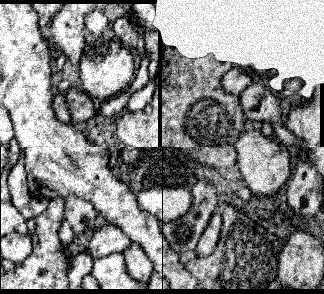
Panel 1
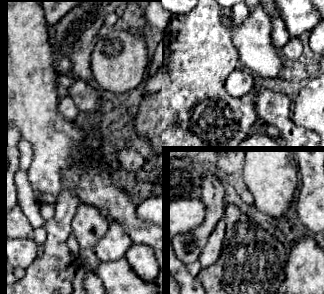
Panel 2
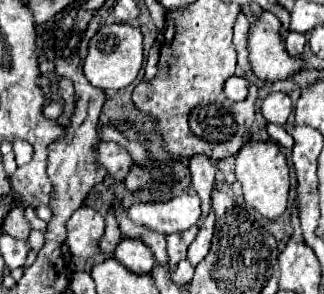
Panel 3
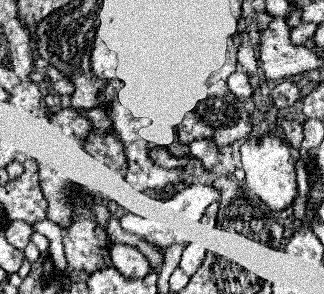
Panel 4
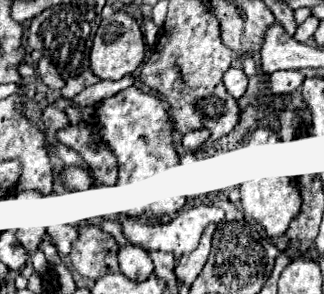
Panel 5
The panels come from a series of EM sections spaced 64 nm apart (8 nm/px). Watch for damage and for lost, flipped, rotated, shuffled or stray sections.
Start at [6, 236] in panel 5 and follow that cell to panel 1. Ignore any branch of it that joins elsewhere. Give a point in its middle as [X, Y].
[14, 246]

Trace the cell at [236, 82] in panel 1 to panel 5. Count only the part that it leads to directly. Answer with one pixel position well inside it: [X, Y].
[236, 81]

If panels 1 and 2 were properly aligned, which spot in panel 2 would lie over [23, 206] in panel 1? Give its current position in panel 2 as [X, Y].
[29, 212]

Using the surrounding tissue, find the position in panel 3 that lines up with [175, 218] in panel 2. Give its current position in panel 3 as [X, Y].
[167, 214]

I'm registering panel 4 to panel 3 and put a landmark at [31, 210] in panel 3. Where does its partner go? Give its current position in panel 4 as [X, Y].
[25, 223]

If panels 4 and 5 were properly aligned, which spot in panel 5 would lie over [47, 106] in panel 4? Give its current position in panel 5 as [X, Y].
[41, 102]

